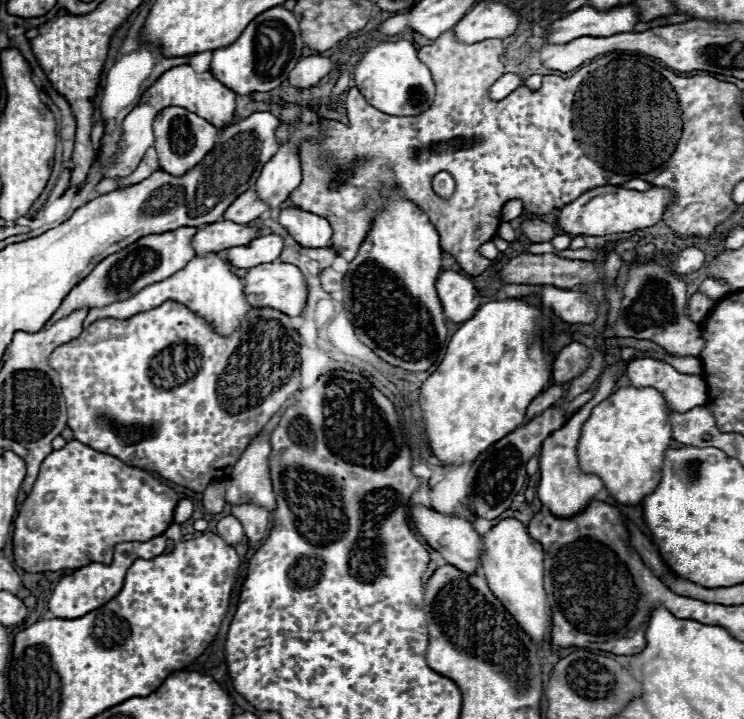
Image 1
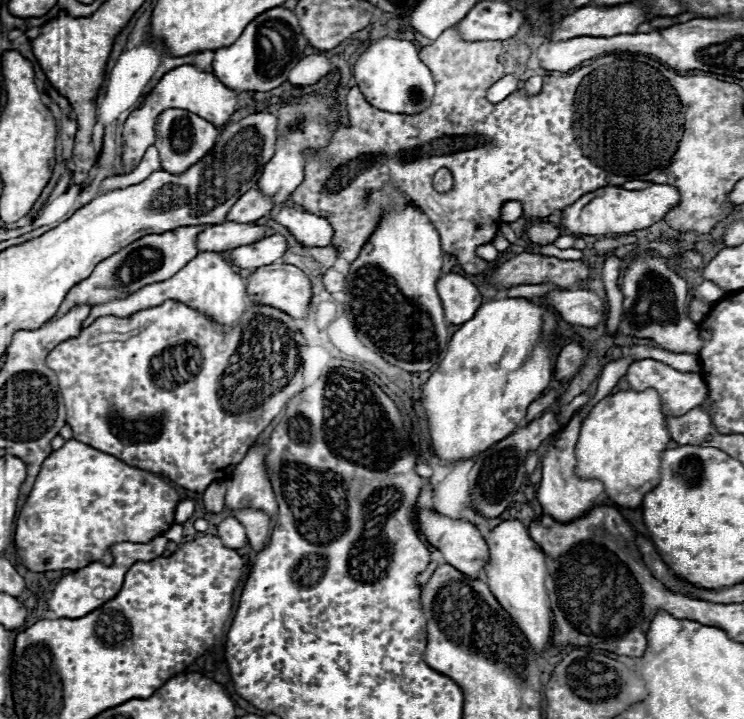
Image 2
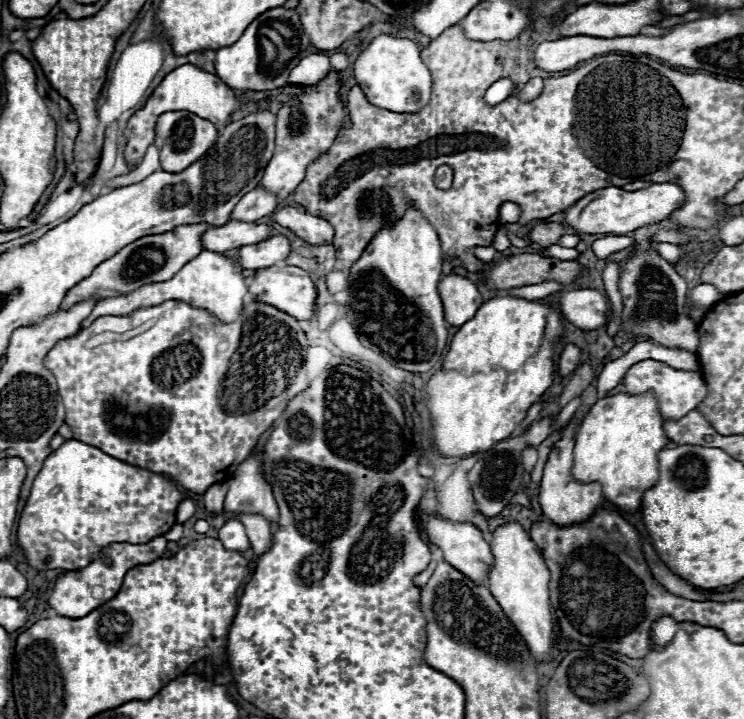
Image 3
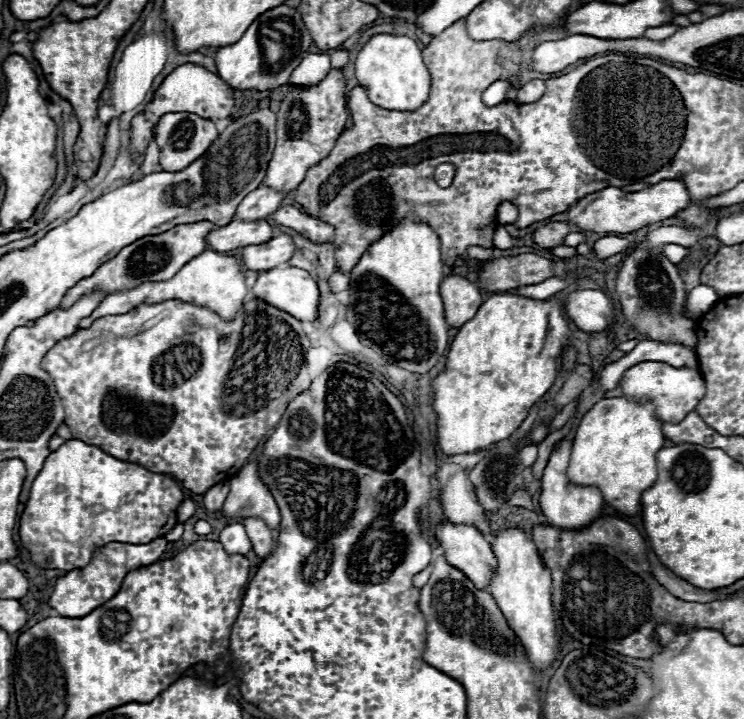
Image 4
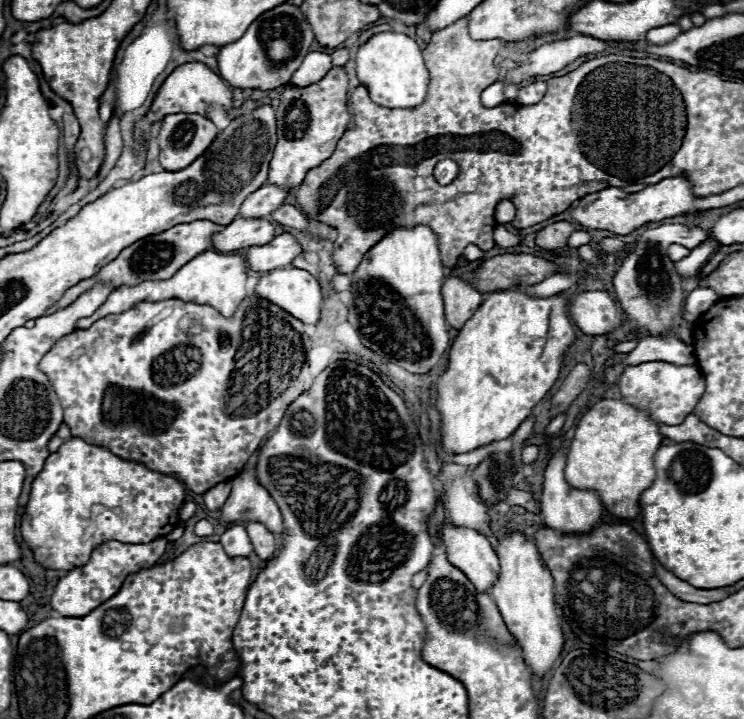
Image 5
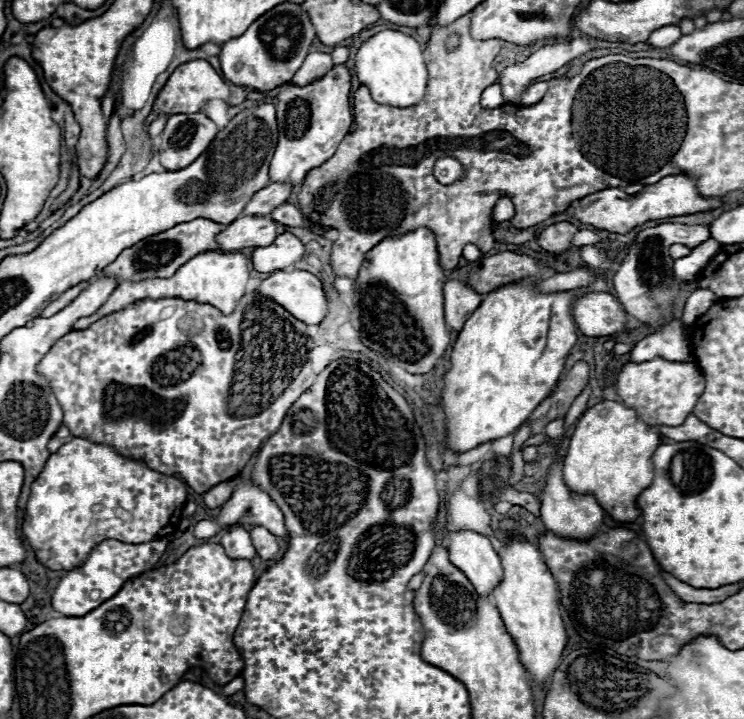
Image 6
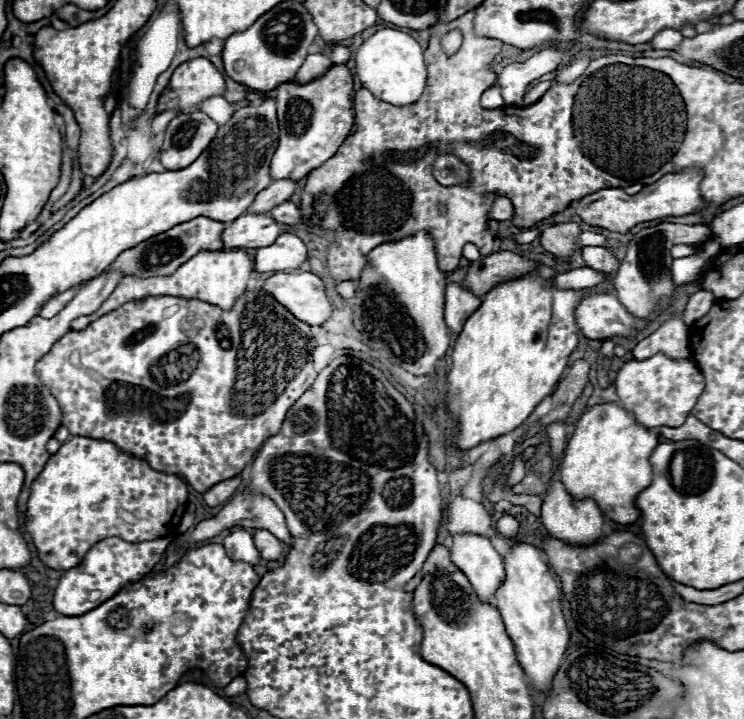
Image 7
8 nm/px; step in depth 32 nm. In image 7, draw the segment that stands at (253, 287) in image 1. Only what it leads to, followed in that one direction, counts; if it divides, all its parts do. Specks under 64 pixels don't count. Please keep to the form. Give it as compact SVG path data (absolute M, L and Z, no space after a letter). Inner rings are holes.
M276 272L264 282L262 290L310 326L320 326L330 318L332 308L324 284L312 272Z

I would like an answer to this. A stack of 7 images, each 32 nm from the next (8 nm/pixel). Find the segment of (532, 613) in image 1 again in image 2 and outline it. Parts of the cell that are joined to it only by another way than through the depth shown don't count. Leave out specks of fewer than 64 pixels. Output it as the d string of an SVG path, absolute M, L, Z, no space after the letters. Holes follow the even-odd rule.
M518 520L500 522L486 536L488 562L484 566L488 586L502 608L512 616L516 626L524 632L528 642L536 652L542 652L550 642L552 634L552 614L548 604L548 592L544 588L546 564L542 548L528 536L528 530Z

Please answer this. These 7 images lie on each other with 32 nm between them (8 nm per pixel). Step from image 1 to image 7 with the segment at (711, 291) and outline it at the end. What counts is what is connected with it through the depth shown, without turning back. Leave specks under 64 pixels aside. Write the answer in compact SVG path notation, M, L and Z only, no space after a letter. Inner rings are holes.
M701 289L694 293L685 306L683 313L685 323L691 326L698 318L701 318L710 310L715 301L716 298L710 291Z

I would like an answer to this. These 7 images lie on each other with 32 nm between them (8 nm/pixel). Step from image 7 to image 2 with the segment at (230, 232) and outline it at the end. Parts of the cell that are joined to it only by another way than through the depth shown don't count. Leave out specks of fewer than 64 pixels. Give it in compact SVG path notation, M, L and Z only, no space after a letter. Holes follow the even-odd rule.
M222 222L206 226L198 238L198 252L224 252L238 248L240 244L252 244L264 236L264 226L254 224L238 224L238 222Z

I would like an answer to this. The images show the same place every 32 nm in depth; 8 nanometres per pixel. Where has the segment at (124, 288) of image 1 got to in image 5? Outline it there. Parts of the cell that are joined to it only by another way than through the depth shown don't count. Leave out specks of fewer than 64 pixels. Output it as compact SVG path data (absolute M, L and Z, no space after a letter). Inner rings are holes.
M196 220L196 222L188 222L188 224L178 224L162 234L156 236L146 236L142 240L138 240L136 244L124 248L116 260L108 262L104 268L98 270L96 276L78 282L76 286L68 288L68 292L60 298L60 302L56 306L50 308L50 312L58 310L58 308L66 308L68 304L72 304L72 300L76 300L76 296L80 296L80 292L88 292L88 288L92 288L92 284L112 284L112 290L124 286L124 284L140 284L144 280L168 280L168 276L174 276L188 260L192 260L192 256L198 256L200 252L212 248L212 234L218 232L222 226L210 222L210 220Z

